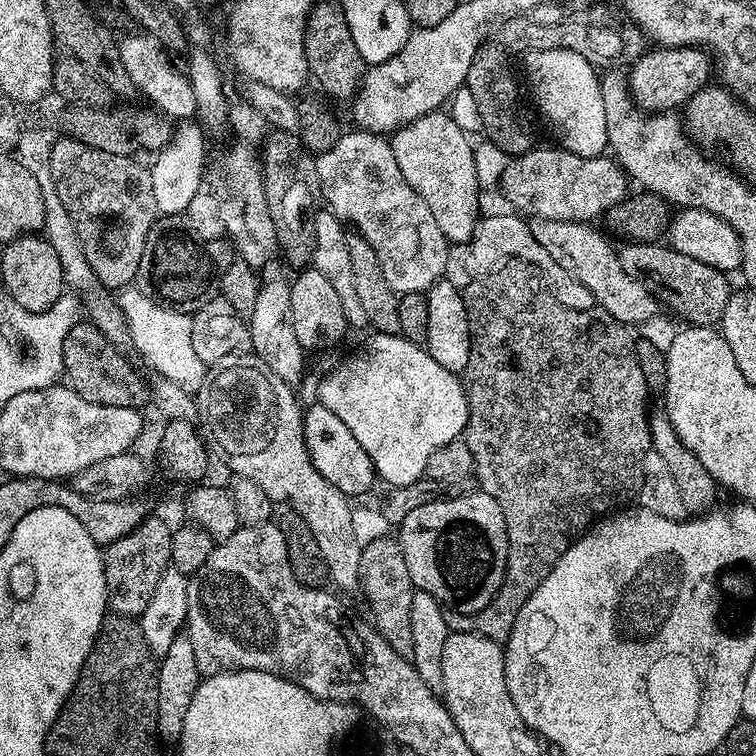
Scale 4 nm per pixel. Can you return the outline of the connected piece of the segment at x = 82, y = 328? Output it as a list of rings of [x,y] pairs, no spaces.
[[[91,322],[76,323],[70,334],[66,334],[66,342],[62,342],[63,379],[67,387],[82,394],[86,402],[143,409],[144,402],[146,404],[150,396],[149,385],[145,377],[136,373],[135,366],[116,347]]]

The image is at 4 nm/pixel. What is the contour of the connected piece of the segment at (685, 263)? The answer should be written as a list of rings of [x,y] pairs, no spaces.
[[[628,242],[619,249],[622,270],[630,274],[650,294],[692,326],[719,325],[722,314],[726,310],[726,302],[731,298],[734,288],[728,285],[729,277],[719,272],[714,266],[706,266],[706,262],[698,262],[694,258],[686,258],[686,254],[678,254],[664,242]]]

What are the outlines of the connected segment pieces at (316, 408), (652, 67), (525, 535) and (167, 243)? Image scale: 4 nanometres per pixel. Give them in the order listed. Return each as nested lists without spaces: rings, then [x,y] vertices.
[[[312,402],[312,405],[304,412],[302,422],[304,433],[304,444],[308,447],[308,456],[312,464],[330,482],[330,486],[338,486],[342,494],[349,498],[360,496],[372,488],[372,483],[377,483],[376,467],[370,462],[370,454],[358,446],[358,440],[350,430],[346,430],[346,422],[338,418],[338,414],[326,410],[319,402]]]
[[[656,46],[645,51],[627,69],[626,79],[628,89],[632,92],[632,98],[637,106],[645,112],[668,112],[683,109],[698,90],[708,87],[710,77],[714,72],[714,61],[703,48],[665,48]]]
[[[516,259],[509,260],[500,264],[499,267],[492,269],[492,272],[484,276],[477,276],[468,280],[468,285],[463,285],[462,291],[464,294],[464,305],[466,306],[466,314],[470,322],[470,334],[472,335],[472,345],[470,346],[470,362],[465,366],[462,373],[462,383],[464,393],[468,399],[468,421],[464,427],[464,435],[462,437],[464,444],[470,446],[470,454],[474,458],[474,480],[477,480],[479,491],[490,494],[490,498],[494,498],[494,502],[498,502],[498,506],[502,506],[502,514],[506,518],[506,534],[508,535],[508,565],[506,566],[506,574],[502,586],[498,590],[498,594],[493,600],[484,607],[481,612],[475,612],[473,616],[462,616],[459,614],[453,615],[450,620],[451,631],[454,632],[473,632],[476,636],[485,636],[497,642],[507,641],[510,630],[514,630],[514,622],[518,618],[518,614],[522,610],[522,606],[526,606],[526,602],[530,598],[530,594],[534,594],[534,590],[538,590],[538,586],[542,586],[542,582],[550,574],[550,570],[558,562],[558,558],[562,558],[562,554],[569,546],[569,543],[581,535],[593,522],[599,521],[605,514],[611,513],[613,510],[619,509],[628,499],[635,497],[639,493],[642,482],[644,481],[644,459],[646,454],[652,447],[652,439],[650,438],[650,407],[648,408],[648,399],[650,393],[646,386],[646,378],[642,378],[642,369],[638,367],[638,358],[636,357],[636,340],[631,336],[629,325],[622,321],[615,320],[605,308],[595,306],[590,309],[570,309],[560,304],[555,300],[550,291],[546,290],[542,283],[538,272],[529,264],[523,264],[522,261]]]
[[[191,234],[183,235],[149,236],[142,250],[142,262],[138,266],[134,284],[138,291],[146,294],[146,298],[158,302],[164,308],[193,314],[206,306],[206,302],[210,302],[214,294],[219,293],[220,279],[232,265],[234,249],[224,238],[204,243]]]

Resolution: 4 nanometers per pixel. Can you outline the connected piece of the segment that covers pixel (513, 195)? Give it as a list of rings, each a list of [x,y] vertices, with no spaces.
[[[563,146],[556,148],[532,147],[529,152],[521,156],[513,156],[507,162],[504,173],[500,176],[500,188],[508,199],[507,206],[517,213],[528,218],[538,220],[579,220],[581,222],[592,222],[595,216],[603,217],[618,202],[622,202],[625,196],[629,195],[630,177],[615,159],[607,155],[579,156],[573,152],[567,152]]]

